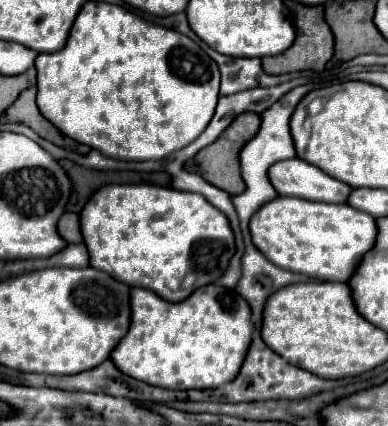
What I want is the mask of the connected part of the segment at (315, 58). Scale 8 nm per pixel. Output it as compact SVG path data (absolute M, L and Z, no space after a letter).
M305 30L297 32L297 38L289 50L279 56L265 58L263 70L267 74L287 74L287 72L301 72L301 70L315 70L321 72L325 64L333 56L333 34L329 30L329 38L311 36Z

